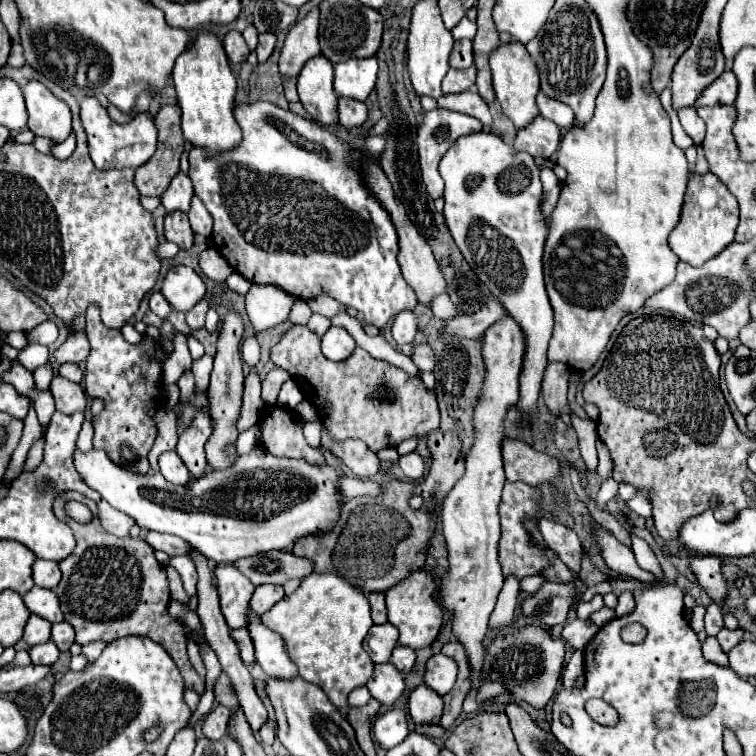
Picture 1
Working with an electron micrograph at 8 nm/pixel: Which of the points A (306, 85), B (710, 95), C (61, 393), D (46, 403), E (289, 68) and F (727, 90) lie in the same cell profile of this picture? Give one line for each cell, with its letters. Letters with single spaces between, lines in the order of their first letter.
A
B F
C
D
E

